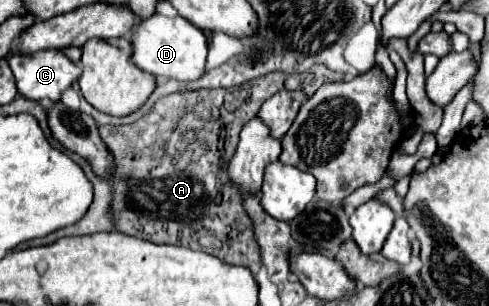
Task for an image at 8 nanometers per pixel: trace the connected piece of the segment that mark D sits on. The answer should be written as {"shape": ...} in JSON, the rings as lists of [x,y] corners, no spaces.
{"shape":[[[150,16],[142,20],[132,34],[132,62],[152,76],[164,76],[174,80],[196,80],[206,68],[208,42],[200,28],[190,24],[182,16]]]}

